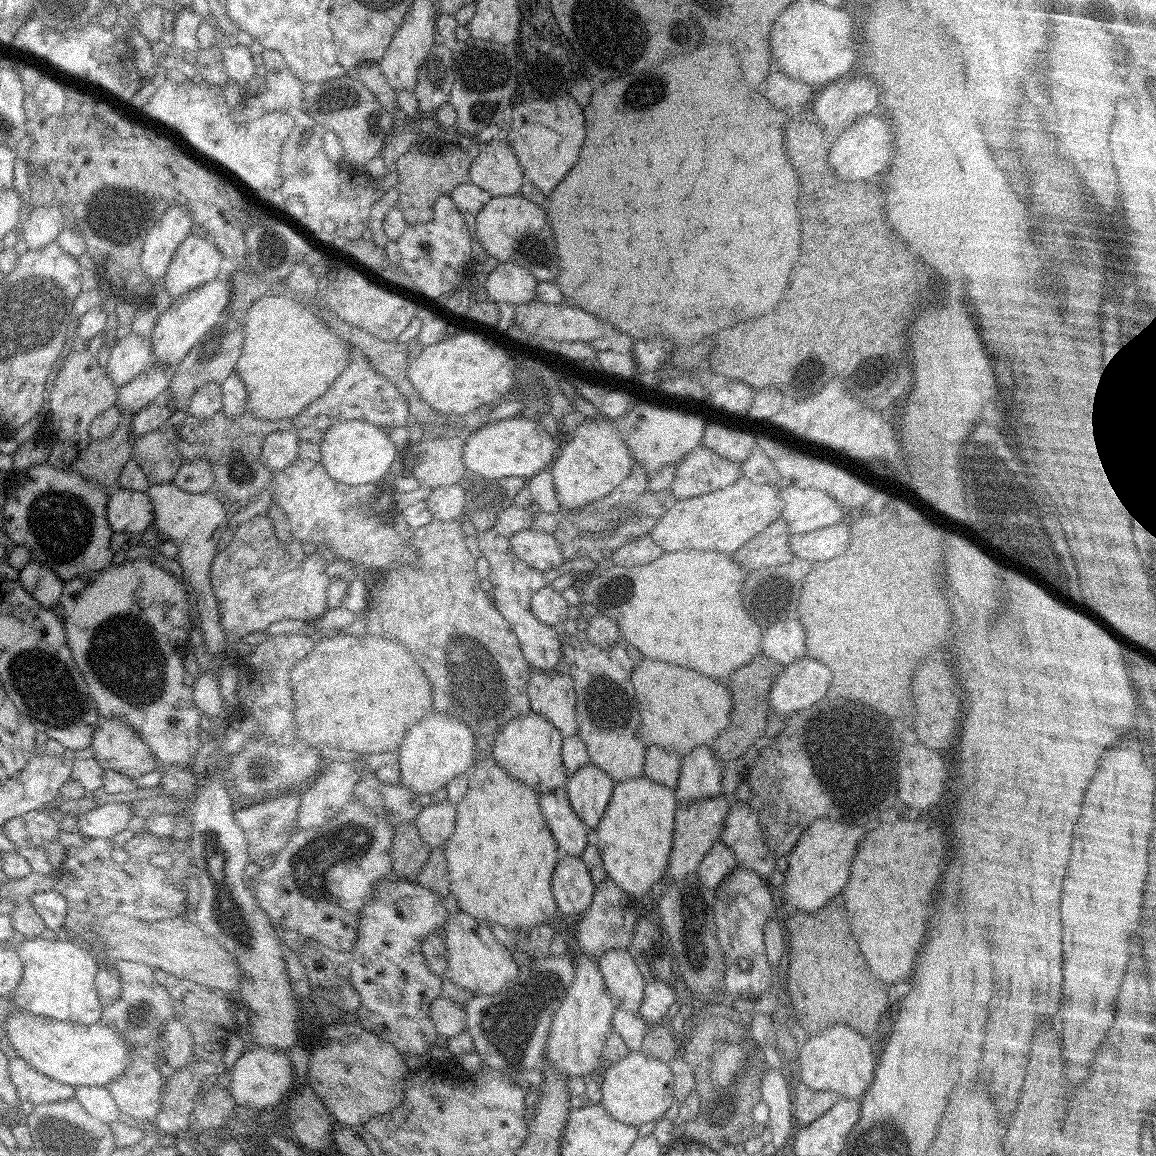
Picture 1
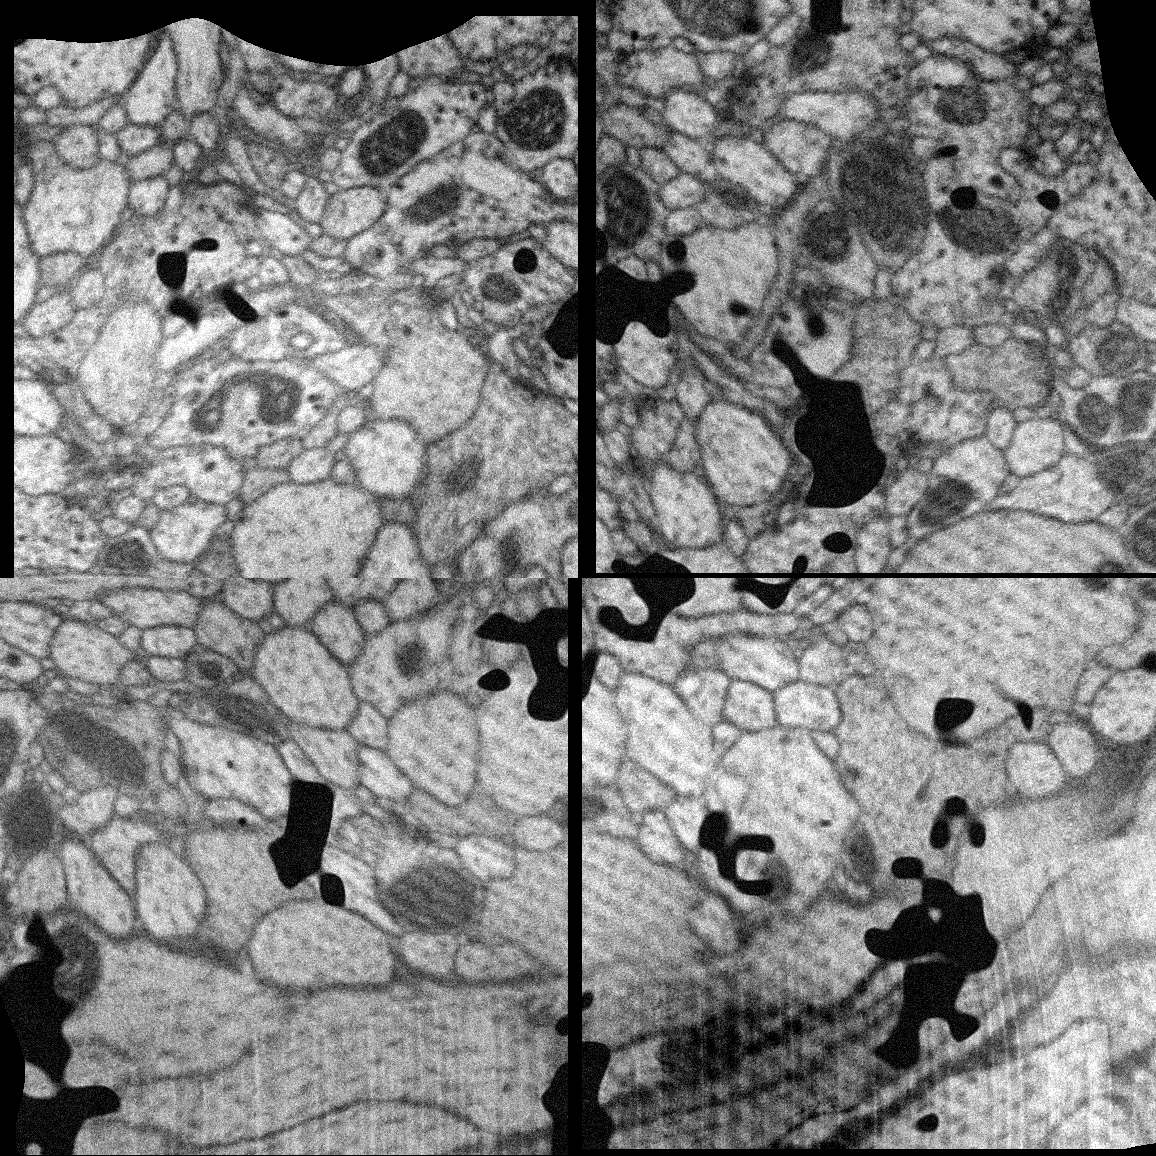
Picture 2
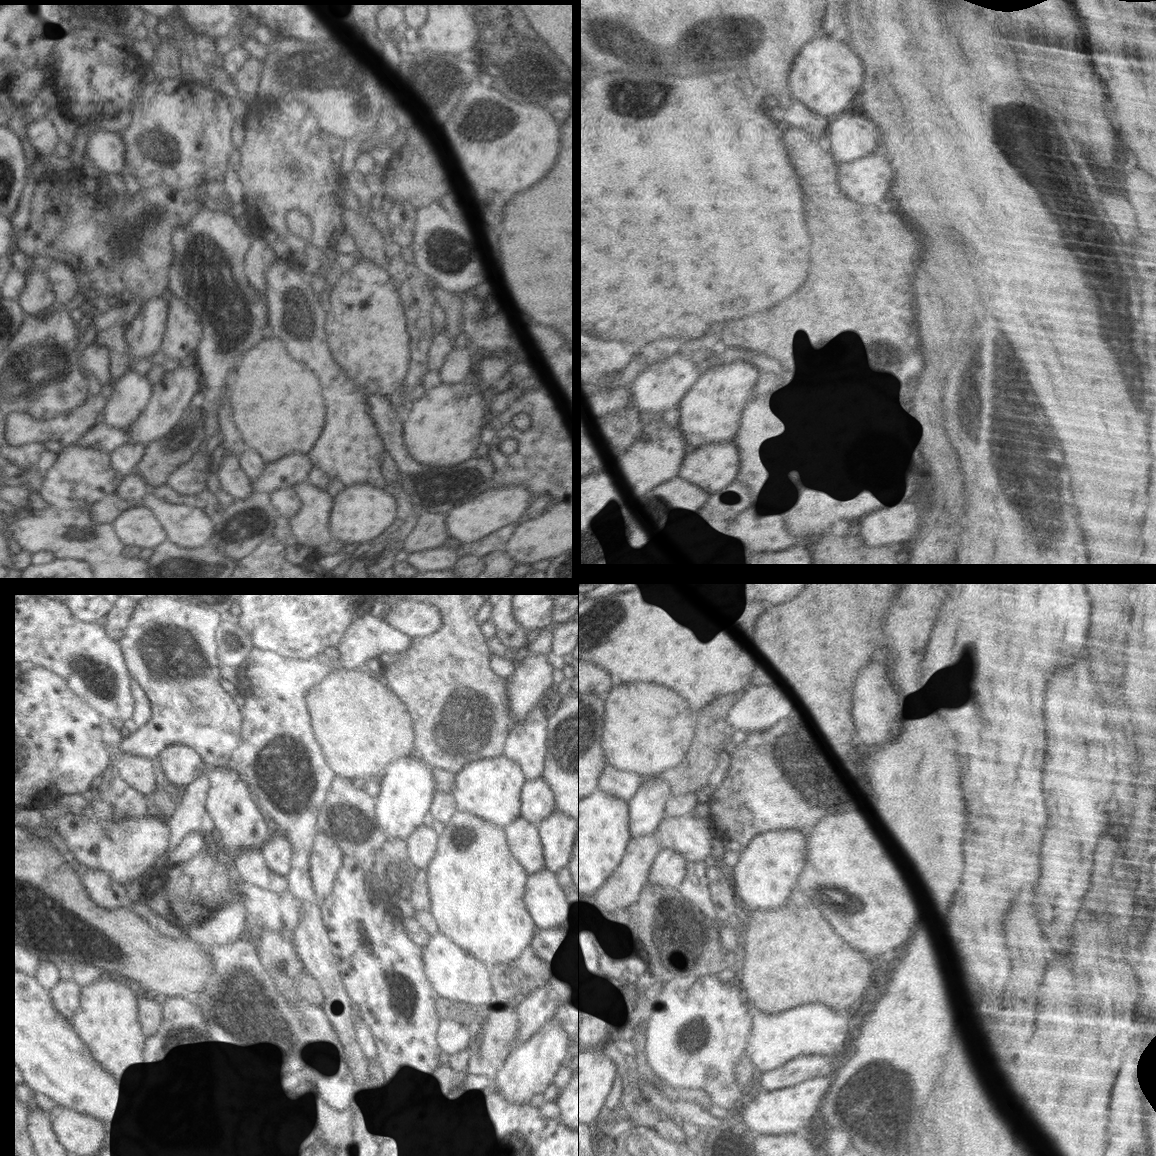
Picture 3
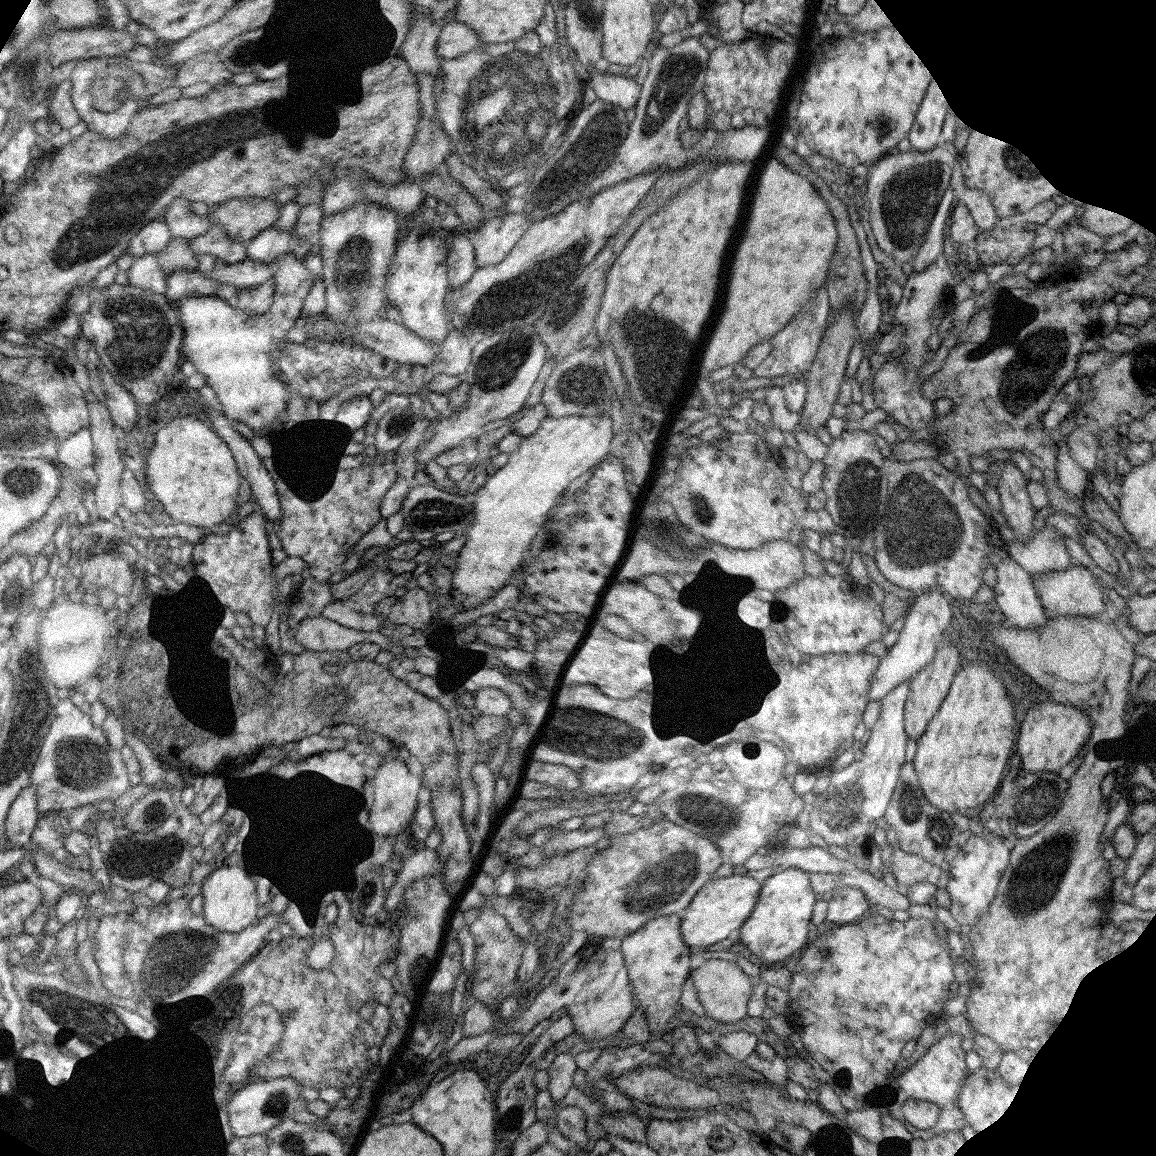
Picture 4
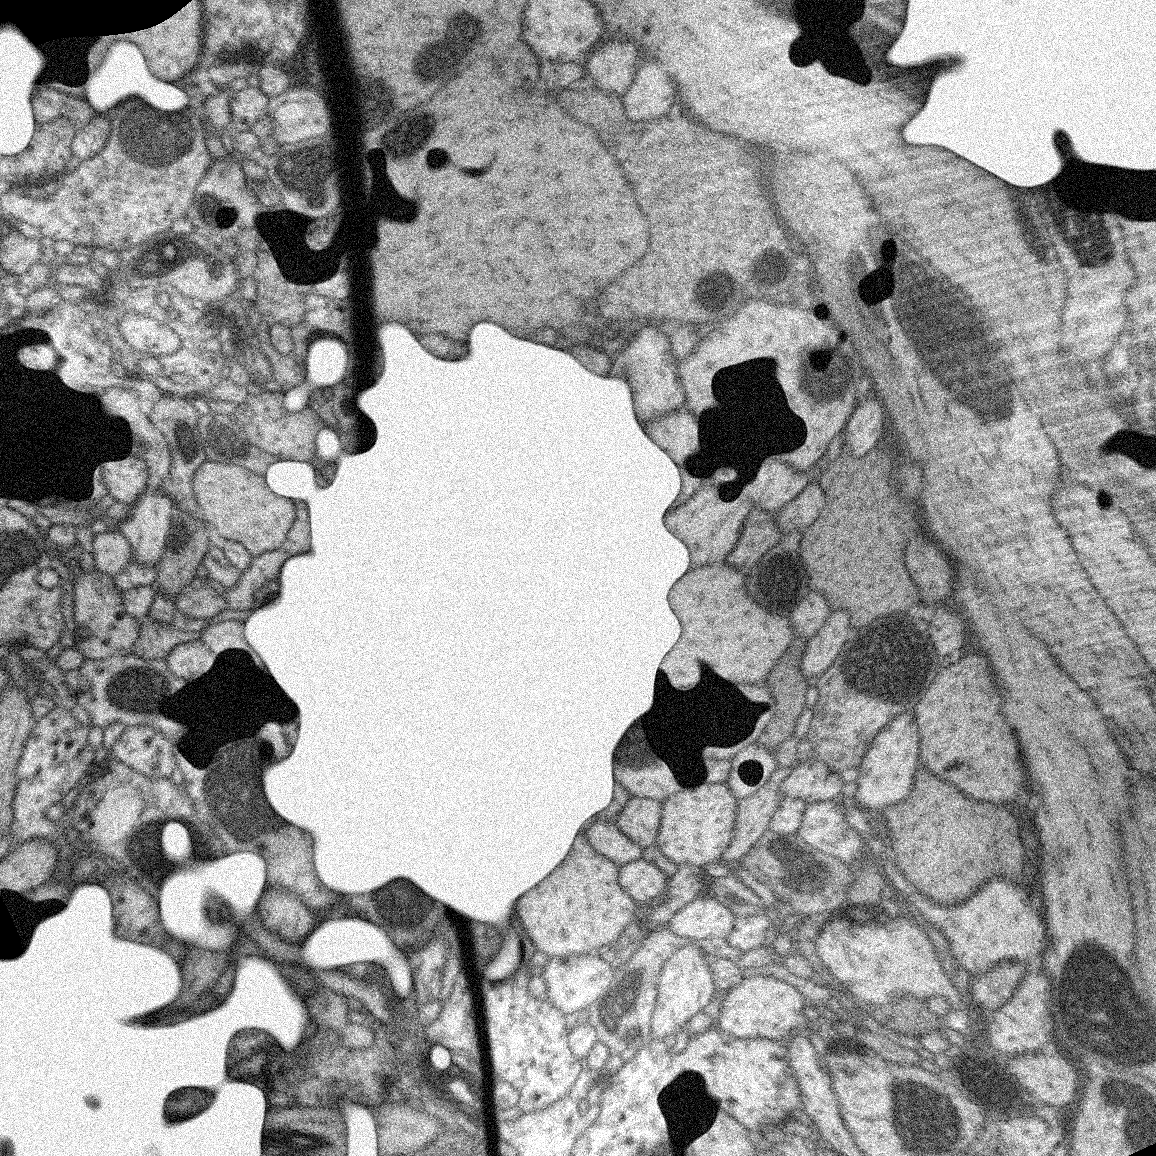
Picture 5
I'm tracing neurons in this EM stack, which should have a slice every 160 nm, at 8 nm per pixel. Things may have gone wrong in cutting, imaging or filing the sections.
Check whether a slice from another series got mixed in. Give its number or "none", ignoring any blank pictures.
4

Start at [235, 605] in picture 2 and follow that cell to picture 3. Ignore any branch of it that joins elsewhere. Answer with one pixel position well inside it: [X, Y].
[545, 901]

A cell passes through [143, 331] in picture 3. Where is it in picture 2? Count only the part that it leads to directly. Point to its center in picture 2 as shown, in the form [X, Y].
[842, 115]

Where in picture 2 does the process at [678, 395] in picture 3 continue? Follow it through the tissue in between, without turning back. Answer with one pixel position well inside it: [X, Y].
[820, 663]

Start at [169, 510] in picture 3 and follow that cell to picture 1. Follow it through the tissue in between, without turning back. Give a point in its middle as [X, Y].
[196, 521]

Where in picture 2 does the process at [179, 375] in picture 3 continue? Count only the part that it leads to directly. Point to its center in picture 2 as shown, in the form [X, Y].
[746, 164]

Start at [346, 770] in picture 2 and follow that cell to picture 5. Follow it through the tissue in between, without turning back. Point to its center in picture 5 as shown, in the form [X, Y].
[755, 810]

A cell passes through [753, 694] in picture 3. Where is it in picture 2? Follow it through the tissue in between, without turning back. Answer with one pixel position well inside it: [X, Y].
[488, 859]

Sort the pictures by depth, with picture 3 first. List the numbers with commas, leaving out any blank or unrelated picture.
3, 5, 1, 2

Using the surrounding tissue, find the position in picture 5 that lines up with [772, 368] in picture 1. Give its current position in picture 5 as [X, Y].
[682, 286]

